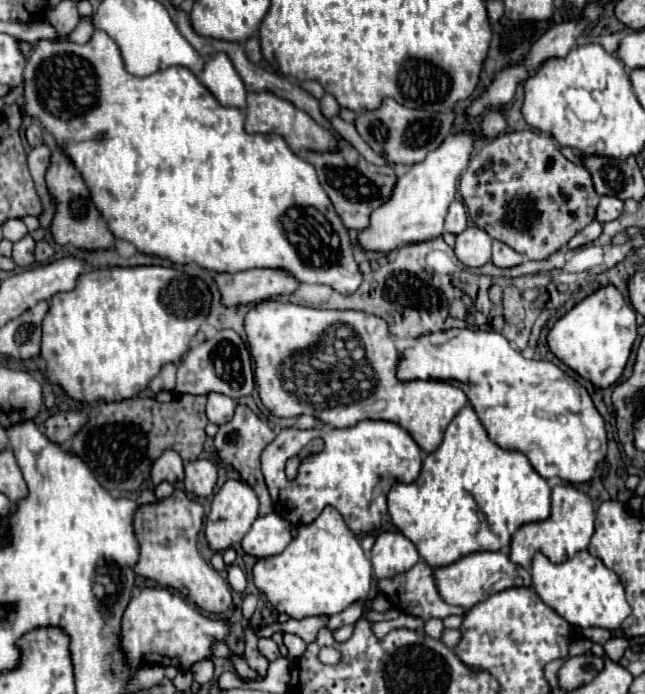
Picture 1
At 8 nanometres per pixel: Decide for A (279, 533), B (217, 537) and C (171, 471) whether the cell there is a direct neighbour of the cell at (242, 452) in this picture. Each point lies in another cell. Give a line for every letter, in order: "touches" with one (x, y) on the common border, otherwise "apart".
A: touches (265, 514)
B: touches (254, 494)
C: apart

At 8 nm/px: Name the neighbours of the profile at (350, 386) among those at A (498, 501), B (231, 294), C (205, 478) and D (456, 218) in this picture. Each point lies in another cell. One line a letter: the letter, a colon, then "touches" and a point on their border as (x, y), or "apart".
A: touches (445, 430)
B: touches (266, 299)
C: apart
D: apart

